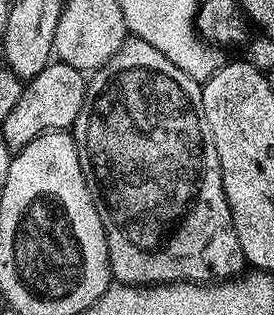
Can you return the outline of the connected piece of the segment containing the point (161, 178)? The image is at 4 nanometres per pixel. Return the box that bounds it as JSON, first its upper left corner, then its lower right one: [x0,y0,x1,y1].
[72,37,244,284]

